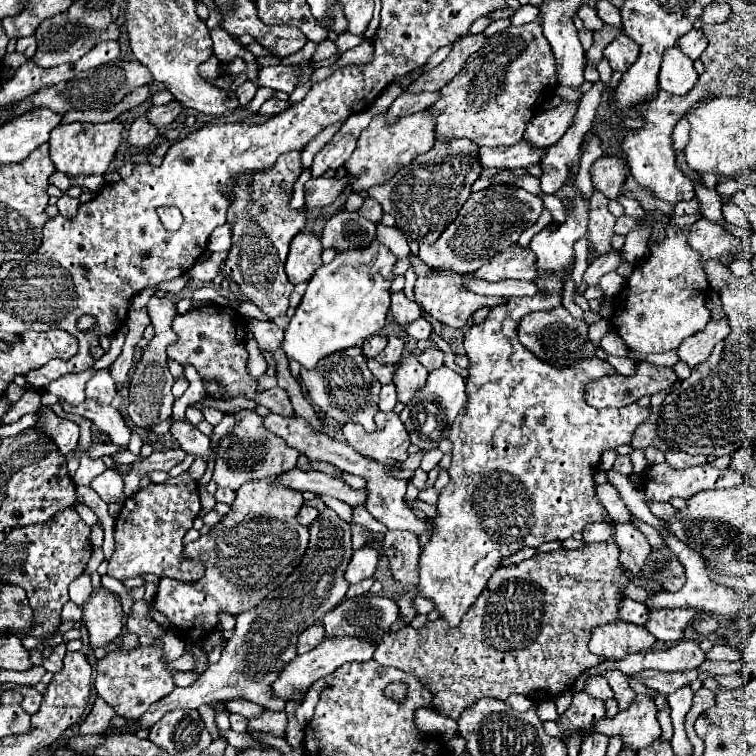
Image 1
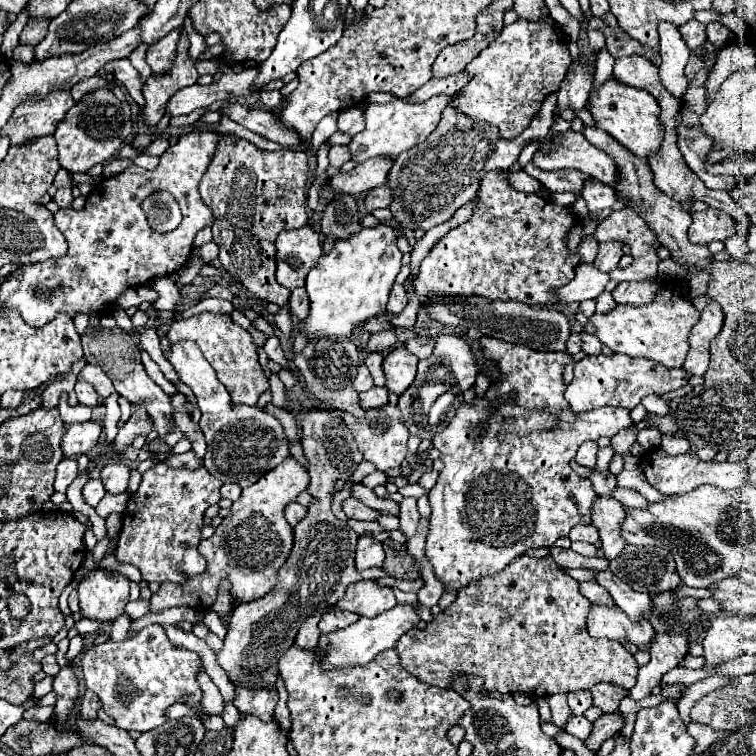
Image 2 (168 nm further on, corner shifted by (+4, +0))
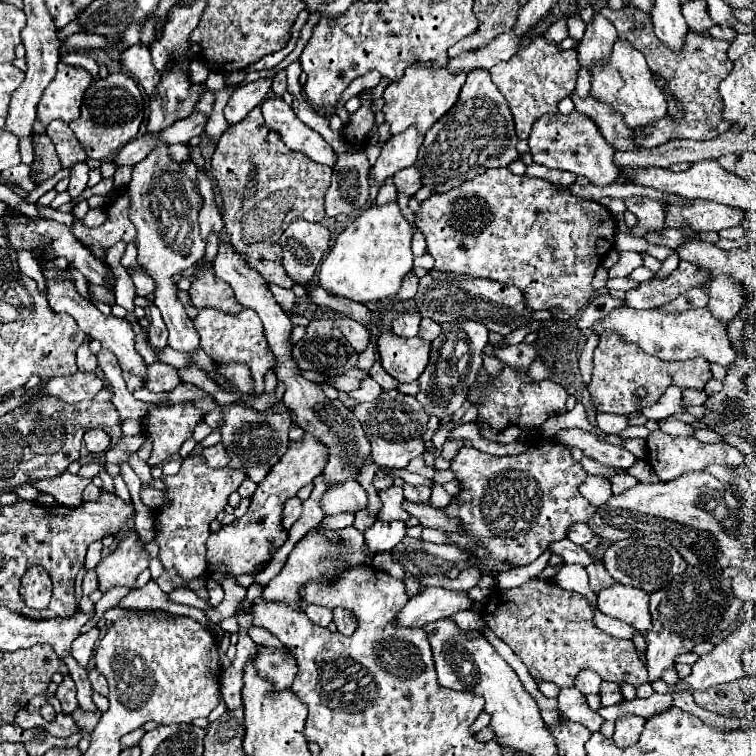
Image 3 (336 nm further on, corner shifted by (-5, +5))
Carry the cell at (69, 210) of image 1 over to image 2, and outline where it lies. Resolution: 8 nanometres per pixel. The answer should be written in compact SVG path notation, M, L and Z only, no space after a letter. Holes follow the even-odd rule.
M60 188L56 194L54 194L54 202L60 206L60 208L70 208L72 206L72 190L70 188Z

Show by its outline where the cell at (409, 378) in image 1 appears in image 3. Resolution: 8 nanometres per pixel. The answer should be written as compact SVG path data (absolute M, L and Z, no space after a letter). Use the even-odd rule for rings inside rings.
M377 317L379 337L377 337L377 353L383 369L395 377L399 383L413 383L419 379L429 361L431 343L421 337L403 339L397 337L391 329L385 329L383 321Z

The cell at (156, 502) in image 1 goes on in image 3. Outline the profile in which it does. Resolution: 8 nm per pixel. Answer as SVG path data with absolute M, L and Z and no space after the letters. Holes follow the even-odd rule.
M191 455L185 459L177 475L163 477L171 503L155 511L155 543L159 545L159 559L165 569L177 569L183 579L195 579L205 573L205 541L209 537L209 523L219 511L223 511L227 497L237 491L245 479L247 471L231 467L213 469L205 465L201 455Z

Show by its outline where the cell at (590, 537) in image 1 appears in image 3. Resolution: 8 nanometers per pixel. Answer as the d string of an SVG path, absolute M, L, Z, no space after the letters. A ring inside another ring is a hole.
M575 523L571 525L571 529L567 529L567 539L571 539L575 545L583 545L591 537L595 537L595 533L585 523Z

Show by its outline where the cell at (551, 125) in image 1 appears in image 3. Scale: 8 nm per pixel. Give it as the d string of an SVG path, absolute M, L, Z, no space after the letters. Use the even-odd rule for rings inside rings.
M595 11L593 21L587 25L585 37L579 43L579 63L587 69L591 69L593 63L603 61L603 57L607 57L611 53L611 45L615 43L617 33L615 27L611 25L609 19L605 19L599 11Z

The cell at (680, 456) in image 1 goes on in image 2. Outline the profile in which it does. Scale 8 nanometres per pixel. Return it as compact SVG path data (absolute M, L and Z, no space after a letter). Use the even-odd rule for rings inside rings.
M662 436L662 450L670 456L678 456L690 450L690 442L686 438L676 438L676 436Z

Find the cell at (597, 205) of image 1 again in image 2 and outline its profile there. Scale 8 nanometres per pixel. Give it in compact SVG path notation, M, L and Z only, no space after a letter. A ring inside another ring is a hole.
M586 182L584 190L582 190L582 196L588 204L590 214L600 212L602 208L612 208L612 204L616 202L614 190L610 186L602 184L602 182Z

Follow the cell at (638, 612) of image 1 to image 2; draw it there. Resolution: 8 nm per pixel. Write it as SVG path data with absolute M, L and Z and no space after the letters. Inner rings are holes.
M580 582L582 594L592 602L600 606L614 606L614 600L610 598L608 590L604 586L598 586L598 582Z

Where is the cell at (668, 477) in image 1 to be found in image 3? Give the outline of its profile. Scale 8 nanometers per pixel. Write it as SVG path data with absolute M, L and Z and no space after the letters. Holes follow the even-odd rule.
M661 429L647 435L647 457L661 481L671 481L687 471L703 471L707 465L743 465L743 453L727 443L701 443L695 437L671 437Z

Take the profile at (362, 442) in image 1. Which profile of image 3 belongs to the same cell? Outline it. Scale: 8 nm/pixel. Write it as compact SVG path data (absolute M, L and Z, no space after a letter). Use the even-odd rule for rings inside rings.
M401 391L381 393L373 403L359 403L355 407L355 417L361 421L367 439L371 443L375 463L383 467L403 469L411 459L421 457L425 453L423 435L427 431L427 413L421 409L419 401L411 395L403 395Z

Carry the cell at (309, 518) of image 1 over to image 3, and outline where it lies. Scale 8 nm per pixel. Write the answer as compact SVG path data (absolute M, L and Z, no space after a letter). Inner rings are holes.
M291 497L283 505L283 529L291 529L291 525L299 519L301 515L301 501L297 497Z

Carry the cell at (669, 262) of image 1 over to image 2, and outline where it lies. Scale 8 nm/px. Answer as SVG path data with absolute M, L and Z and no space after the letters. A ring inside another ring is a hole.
M662 286L654 300L646 306L616 306L608 314L592 316L598 340L610 350L626 356L650 358L666 368L680 368L684 364L688 334L698 320L700 312L686 298L682 286Z

